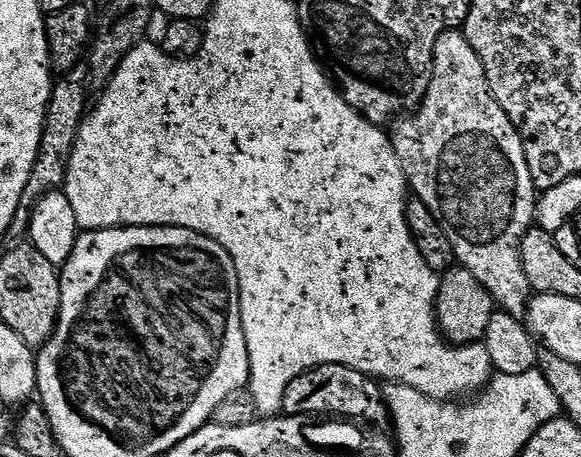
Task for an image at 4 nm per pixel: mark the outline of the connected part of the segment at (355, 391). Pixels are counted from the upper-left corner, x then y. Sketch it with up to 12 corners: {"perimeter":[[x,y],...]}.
{"perimeter":[[342,364],[290,380],[288,416],[390,418],[381,383]]}

